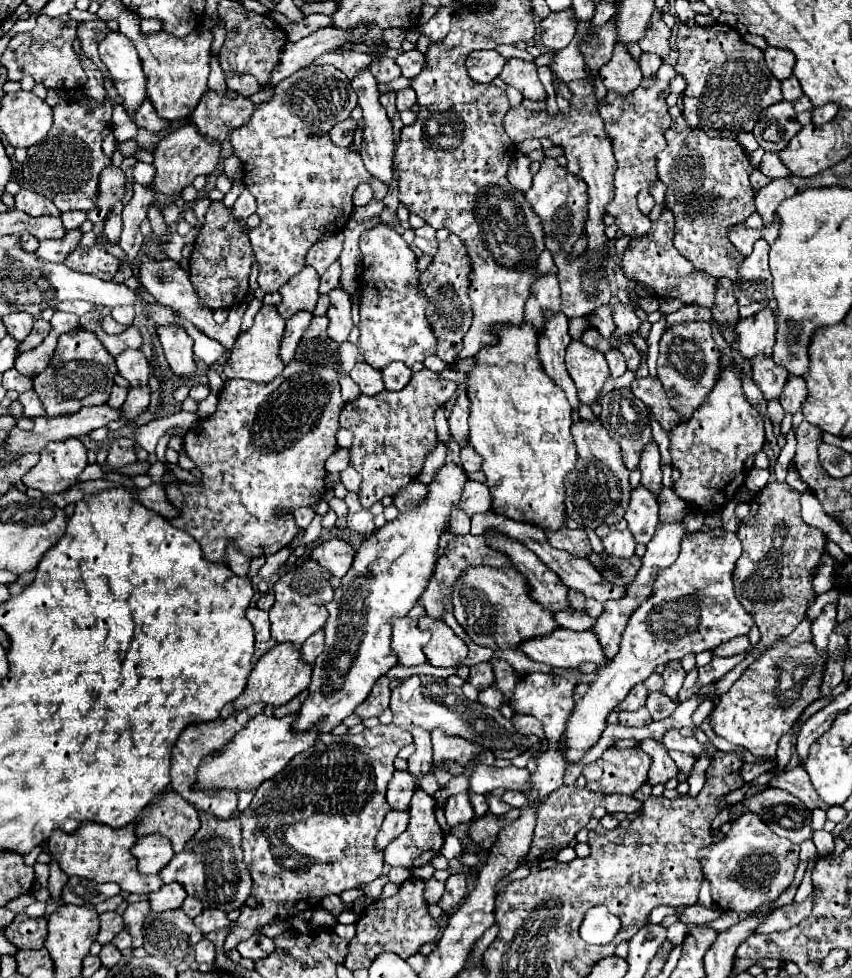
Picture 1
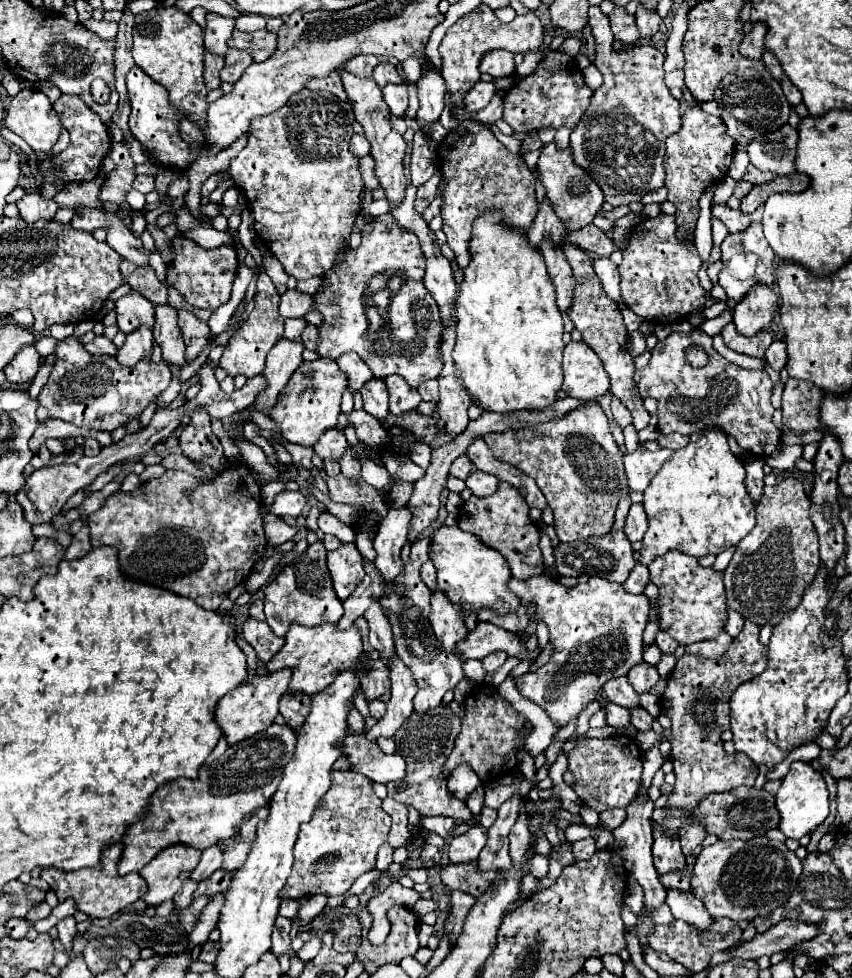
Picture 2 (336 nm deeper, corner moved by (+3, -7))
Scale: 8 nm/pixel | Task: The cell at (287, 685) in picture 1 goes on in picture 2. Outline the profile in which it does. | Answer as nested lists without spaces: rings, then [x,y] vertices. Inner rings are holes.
[[[292,625],[290,631],[286,633],[284,647],[274,659],[270,659],[270,663],[266,665],[266,671],[268,673],[276,673],[280,669],[294,671],[294,677],[290,681],[290,691],[314,695],[326,689],[334,681],[336,671],[346,669],[346,665],[352,665],[362,651],[364,651],[362,635],[354,625],[346,631],[338,631],[334,625],[320,625],[320,627]]]

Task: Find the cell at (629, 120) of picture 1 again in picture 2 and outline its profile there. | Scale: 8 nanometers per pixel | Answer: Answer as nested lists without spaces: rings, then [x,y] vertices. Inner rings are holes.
[[[590,7],[588,9],[588,23],[592,27],[594,39],[596,39],[596,61],[594,65],[598,71],[604,75],[604,83],[594,91],[590,107],[586,109],[582,121],[570,135],[570,149],[574,163],[582,167],[590,177],[598,183],[598,187],[604,191],[606,201],[612,207],[620,205],[630,205],[634,201],[640,201],[646,193],[656,191],[664,187],[664,167],[662,167],[662,157],[664,157],[664,141],[668,135],[676,133],[680,129],[680,103],[670,95],[670,89],[664,83],[664,53],[658,51],[656,47],[650,45],[632,45],[622,51],[612,49],[612,31],[608,17],[600,11],[600,7]],[[596,119],[614,119],[610,125],[610,139],[612,145],[602,147],[602,155],[596,157]]]

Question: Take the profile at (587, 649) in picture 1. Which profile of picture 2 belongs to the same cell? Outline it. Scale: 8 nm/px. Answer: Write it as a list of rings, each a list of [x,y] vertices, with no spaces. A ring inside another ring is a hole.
[[[480,621],[476,629],[458,643],[458,651],[466,659],[484,659],[494,651],[504,651],[520,661],[534,661],[540,655],[540,647],[536,651],[528,651],[516,633],[510,633],[488,621]]]

